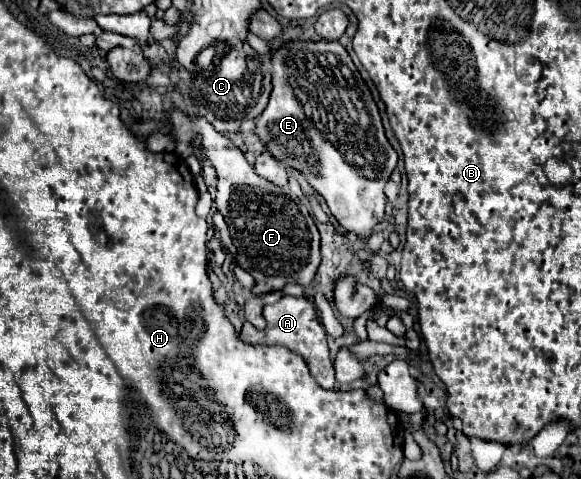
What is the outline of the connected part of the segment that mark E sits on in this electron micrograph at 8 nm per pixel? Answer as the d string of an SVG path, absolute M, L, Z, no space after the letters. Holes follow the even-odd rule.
M319 40L319 42L287 42L287 44L283 44L279 50L273 50L273 92L271 92L271 98L269 98L267 108L255 118L255 134L259 136L259 140L263 142L263 146L267 148L267 152L271 152L271 156L273 156L275 160L285 162L285 164L289 164L291 168L297 168L297 170L305 176L305 180L313 186L313 190L319 192L319 194L325 198L325 202L327 202L331 214L337 218L337 222L339 222L347 232L355 232L359 244L365 246L367 240L369 240L369 234L373 232L373 228L385 218L387 198L385 198L383 188L385 188L385 184L387 184L393 168L397 166L397 158L399 158L399 156L397 156L397 152L393 150L393 146L389 144L389 140L387 140L387 136L385 136L383 122L381 122L381 116L379 116L379 108L377 108L377 104L375 104L373 96L371 96L371 90L367 88L365 80L361 78L359 70L355 68L351 56L347 54L347 50L345 50L339 42L329 42L329 40ZM367 154L371 154L373 158L369 160Z

